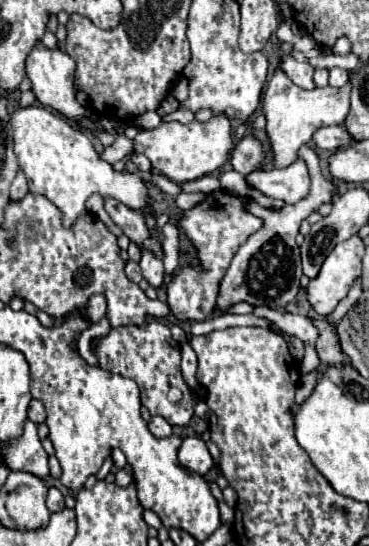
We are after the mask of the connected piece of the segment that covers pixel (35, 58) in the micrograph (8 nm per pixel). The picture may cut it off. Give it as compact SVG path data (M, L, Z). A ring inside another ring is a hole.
M37 43L27 57L27 77L33 83L33 93L41 101L43 107L51 107L65 115L71 121L79 121L85 115L85 107L77 101L77 87L75 87L75 61L61 49L47 49L43 43Z

